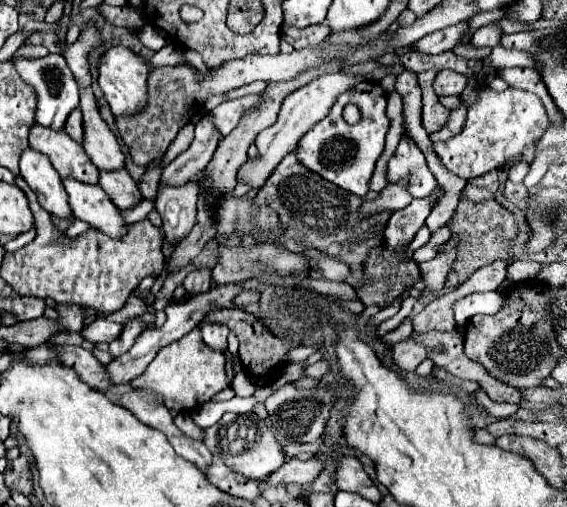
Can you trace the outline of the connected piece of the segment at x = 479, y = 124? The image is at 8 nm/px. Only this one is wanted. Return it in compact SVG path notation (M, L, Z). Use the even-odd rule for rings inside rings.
M482 86L482 90L480 90L480 100L478 100L474 106L468 108L468 122L464 124L462 132L450 140L450 142L458 142L458 148L454 148L454 146L450 144L450 148L452 148L454 154L448 154L448 140L446 140L446 142L436 142L436 144L434 144L434 152L440 156L442 164L444 164L450 172L452 172L452 170L460 170L462 166L472 166L472 168L478 166L478 172L486 174L486 172L490 172L490 170L494 170L494 168L496 168L496 170L502 168L510 158L520 156L526 146L534 144L534 142L546 132L548 124L550 124L550 122L548 122L548 118L546 118L546 110L544 110L540 98L536 98L534 94L528 94L528 92L516 90L516 88L508 88L508 90L504 90L504 92L492 92L492 88Z

